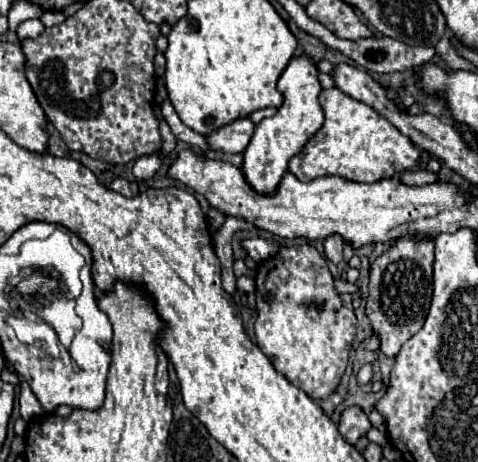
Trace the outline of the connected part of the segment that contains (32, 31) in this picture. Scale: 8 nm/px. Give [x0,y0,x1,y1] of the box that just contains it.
[17,19,45,41]

